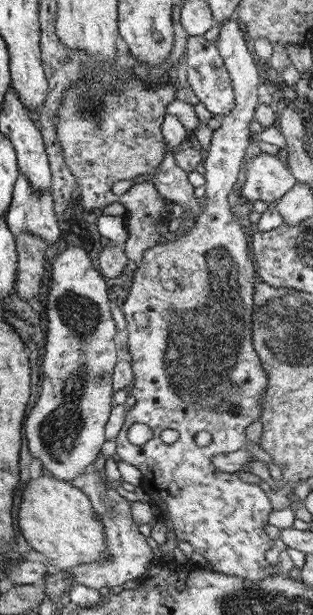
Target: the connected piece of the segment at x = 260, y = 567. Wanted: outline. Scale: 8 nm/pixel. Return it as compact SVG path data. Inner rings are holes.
M230 16L228 20L220 22L220 34L218 34L218 48L224 56L228 74L232 78L234 86L234 100L236 110L232 110L228 116L220 118L220 126L212 132L212 144L204 158L204 198L202 198L202 212L200 216L194 216L190 224L186 224L184 230L176 232L174 236L166 236L162 244L148 248L144 252L144 260L136 262L138 270L132 280L132 288L128 298L122 304L122 314L126 318L126 330L128 330L128 354L132 356L132 372L134 382L130 388L130 394L134 398L130 412L124 412L124 422L118 432L116 440L116 454L122 462L134 466L142 474L142 490L146 494L158 492L162 494L162 500L152 500L150 504L160 510L160 520L166 518L172 526L172 532L176 540L184 540L192 546L194 552L204 556L214 572L228 574L234 578L248 578L248 580L264 580L270 574L288 574L294 566L292 560L286 556L286 552L280 552L278 566L270 566L264 562L266 550L272 548L272 540L266 534L268 526L268 514L274 510L270 504L270 498L264 496L264 492L258 488L258 484L248 484L238 478L238 474L222 472L212 464L212 458L218 454L232 454L244 444L244 428L252 424L254 420L260 420L262 416L262 404L264 390L268 390L268 372L264 370L260 356L254 348L252 338L252 326L254 326L254 310L252 310L252 294L256 294L254 288L254 268L248 260L248 244L244 234L240 232L240 226L234 220L226 204L226 196L236 182L238 166L250 138L250 122L254 120L254 112L258 106L256 86L258 76L254 60L244 44L242 32L238 28L238 18ZM144 312L148 318L148 324L144 328L136 328L132 314ZM232 384L238 384L236 392L230 392ZM132 424L146 424L152 430L152 438L142 446L132 446L126 440L126 430ZM172 428L176 430L178 442L170 444L164 442L164 430ZM206 430L210 432L210 444L196 446L194 434Z

